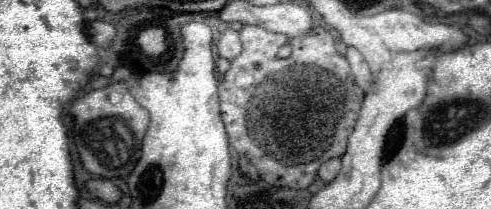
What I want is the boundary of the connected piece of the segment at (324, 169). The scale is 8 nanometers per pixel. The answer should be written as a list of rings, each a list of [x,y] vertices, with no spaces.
[[[334,157],[334,159],[328,159],[326,163],[322,163],[322,167],[320,167],[320,171],[318,171],[318,177],[320,177],[324,183],[328,183],[328,181],[332,181],[332,179],[338,175],[338,171],[340,171],[340,159]]]

